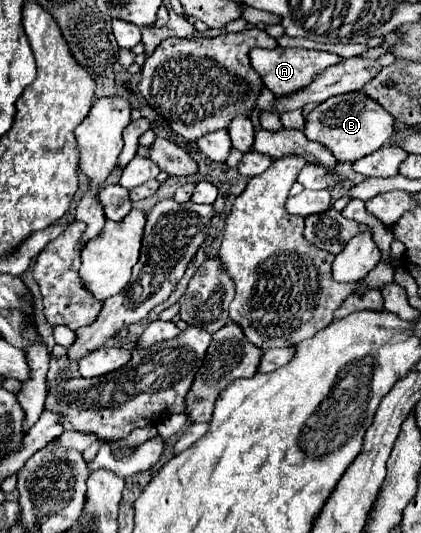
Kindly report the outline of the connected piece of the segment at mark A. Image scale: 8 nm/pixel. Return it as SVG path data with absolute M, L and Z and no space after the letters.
M276 47L276 49L254 49L250 53L252 67L264 77L264 85L276 95L286 97L300 89L306 89L326 67L336 65L342 57L328 53L328 51L314 51L314 49L294 49L294 47Z

